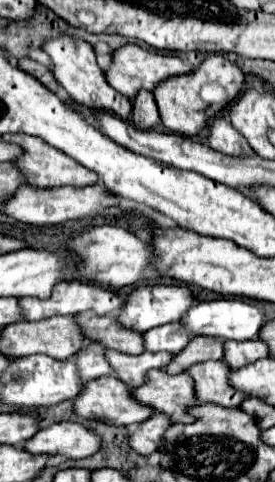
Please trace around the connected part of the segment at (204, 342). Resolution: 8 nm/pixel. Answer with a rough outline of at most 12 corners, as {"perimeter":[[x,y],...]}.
{"perimeter":[[193,336],[173,356],[167,374],[181,374],[207,360],[223,358],[223,340]]}

